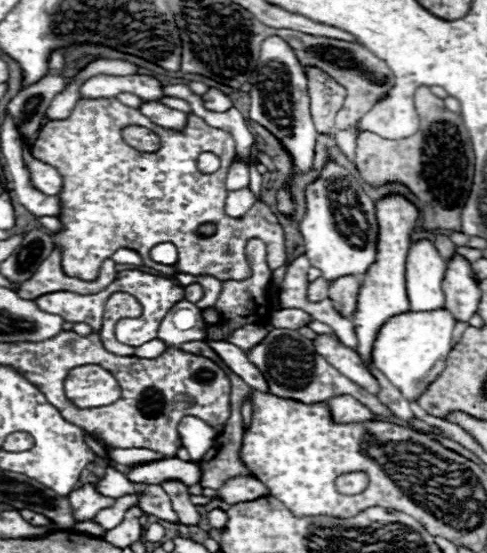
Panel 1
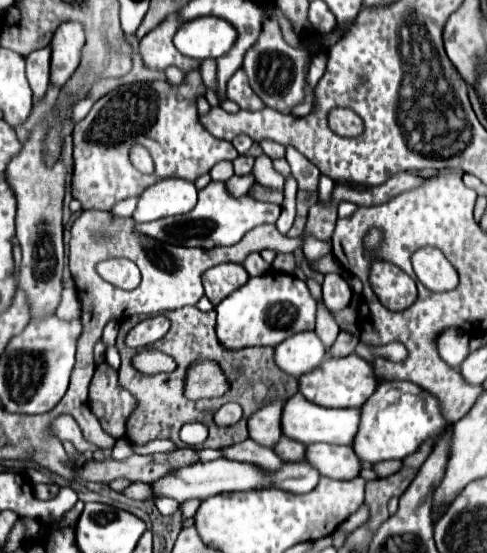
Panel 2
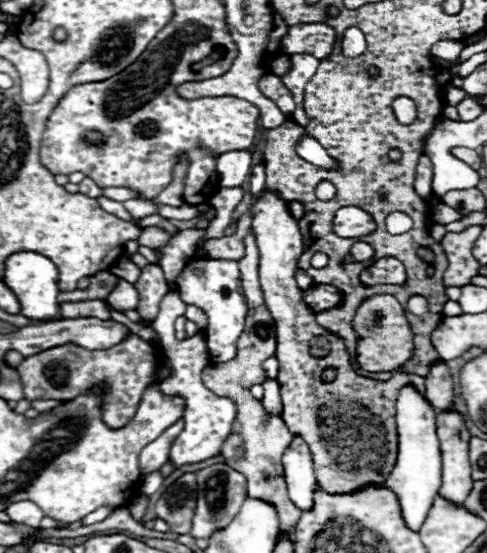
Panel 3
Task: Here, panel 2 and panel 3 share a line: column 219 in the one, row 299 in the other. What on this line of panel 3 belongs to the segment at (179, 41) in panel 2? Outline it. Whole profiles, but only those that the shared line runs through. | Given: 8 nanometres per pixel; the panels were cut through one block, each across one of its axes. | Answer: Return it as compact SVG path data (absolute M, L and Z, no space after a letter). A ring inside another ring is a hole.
M18 252L12 254L6 260L6 272L4 272L4 284L12 288L20 302L20 314L30 318L34 324L40 322L52 322L60 320L60 306L58 306L58 268L54 262L50 262L46 256L36 252Z

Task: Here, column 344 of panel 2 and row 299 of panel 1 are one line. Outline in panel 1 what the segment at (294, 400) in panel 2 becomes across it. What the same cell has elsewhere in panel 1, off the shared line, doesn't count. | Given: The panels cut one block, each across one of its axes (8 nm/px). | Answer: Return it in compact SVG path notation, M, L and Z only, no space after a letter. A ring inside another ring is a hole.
M422 238L410 246L406 258L406 292L412 310L430 312L444 306L442 280L446 262L434 242Z

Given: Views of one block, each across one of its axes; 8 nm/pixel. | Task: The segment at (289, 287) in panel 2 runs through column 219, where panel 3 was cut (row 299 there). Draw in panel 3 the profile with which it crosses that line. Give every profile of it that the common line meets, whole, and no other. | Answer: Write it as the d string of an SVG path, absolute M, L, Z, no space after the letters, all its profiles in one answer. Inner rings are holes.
M312 286L308 292L304 292L304 300L310 306L310 310L316 312L316 310L324 310L324 308L334 306L340 300L340 296L332 286L320 286L320 288Z

